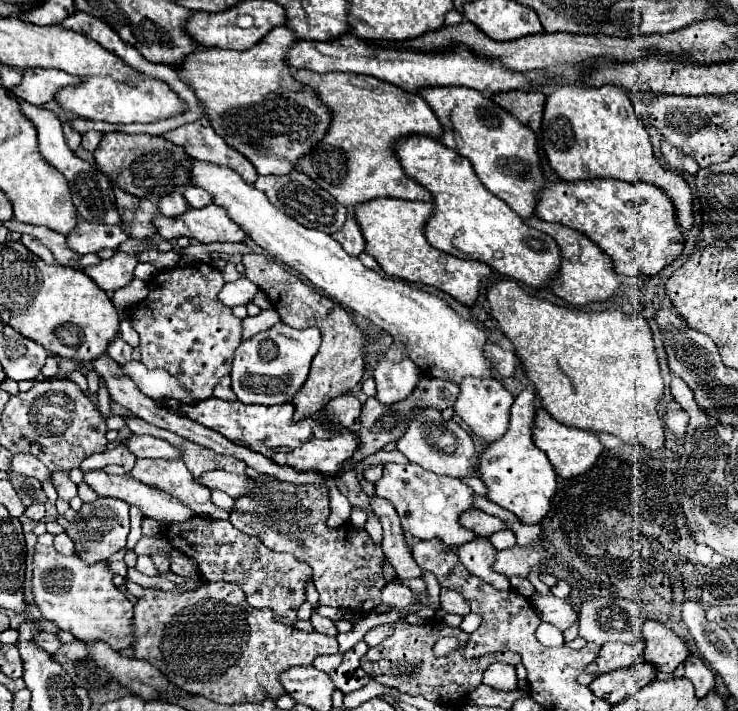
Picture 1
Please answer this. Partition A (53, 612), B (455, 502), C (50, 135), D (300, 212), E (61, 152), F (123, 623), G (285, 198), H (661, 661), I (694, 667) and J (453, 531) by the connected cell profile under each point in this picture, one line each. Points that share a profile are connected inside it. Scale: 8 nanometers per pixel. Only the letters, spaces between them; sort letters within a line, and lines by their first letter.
A F
B J
C E
D G
H
I

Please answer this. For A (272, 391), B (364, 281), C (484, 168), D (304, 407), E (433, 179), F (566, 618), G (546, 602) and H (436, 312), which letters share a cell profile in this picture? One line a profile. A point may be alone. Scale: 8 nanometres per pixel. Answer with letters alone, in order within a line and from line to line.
A
B H
C
D
E
F G

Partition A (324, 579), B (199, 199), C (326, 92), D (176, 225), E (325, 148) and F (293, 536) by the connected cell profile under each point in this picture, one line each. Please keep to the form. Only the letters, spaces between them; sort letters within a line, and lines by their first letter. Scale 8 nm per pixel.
A F
B
C E
D

